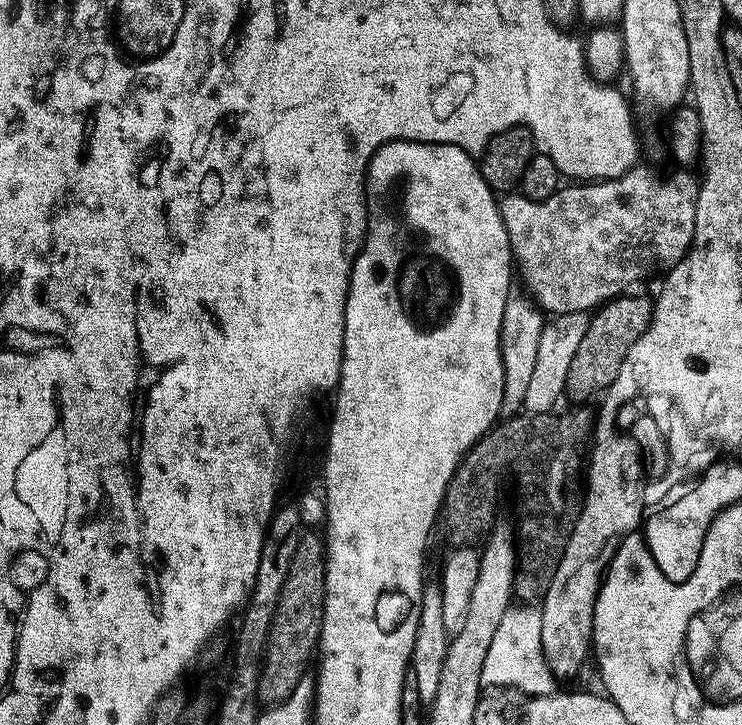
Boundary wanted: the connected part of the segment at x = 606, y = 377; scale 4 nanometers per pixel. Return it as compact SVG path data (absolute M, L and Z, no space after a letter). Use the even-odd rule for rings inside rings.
M621 294L609 299L603 306L595 309L589 319L588 328L584 331L582 342L578 342L578 350L574 350L574 359L570 361L570 370L566 378L566 392L570 397L584 402L587 396L603 393L618 378L618 370L622 370L622 362L634 346L634 342L648 329L652 321L653 301L644 296L628 296Z

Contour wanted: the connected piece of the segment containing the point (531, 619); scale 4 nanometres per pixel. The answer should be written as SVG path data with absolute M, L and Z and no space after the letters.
M513 606L502 618L502 626L494 633L494 642L490 642L490 654L482 670L482 681L488 686L517 688L525 694L548 694L553 691L554 677L544 659L542 650L542 618L539 607L519 608Z

